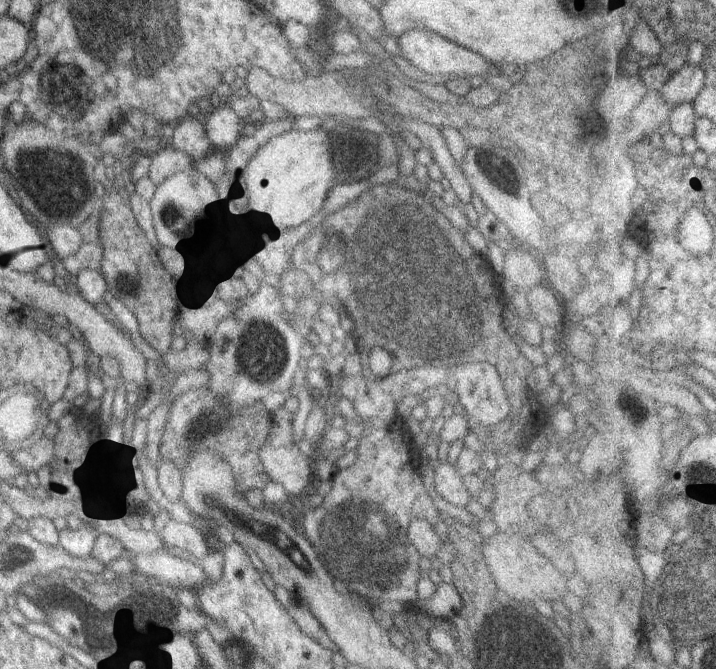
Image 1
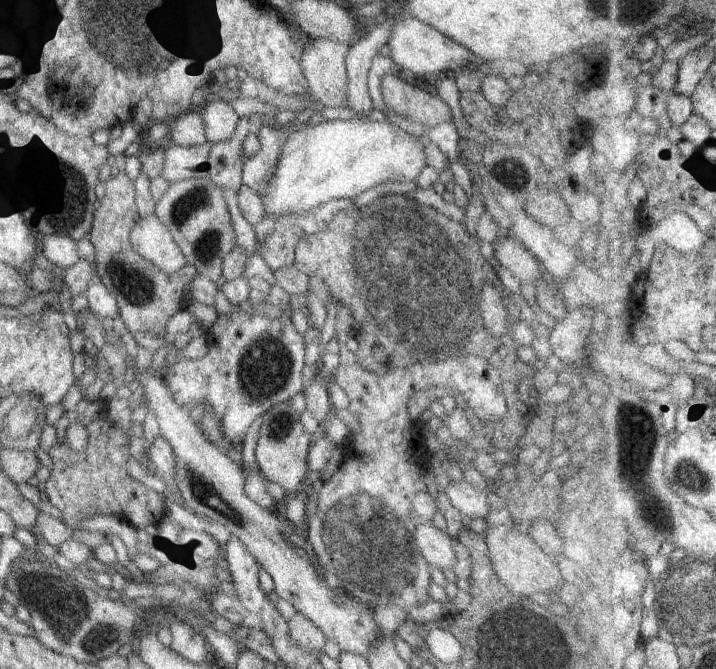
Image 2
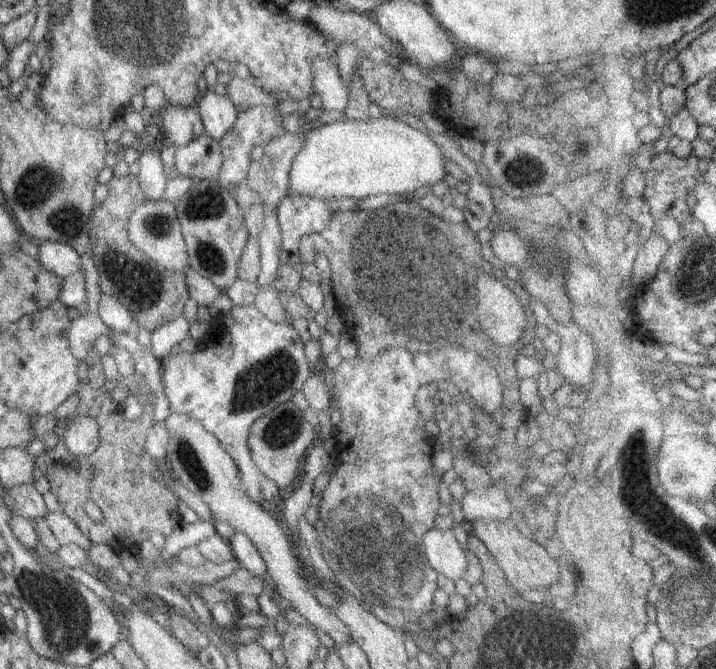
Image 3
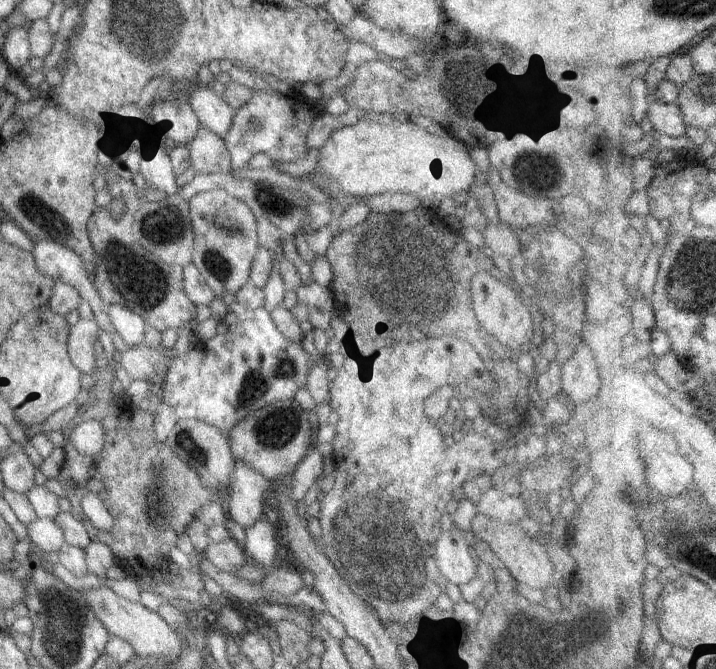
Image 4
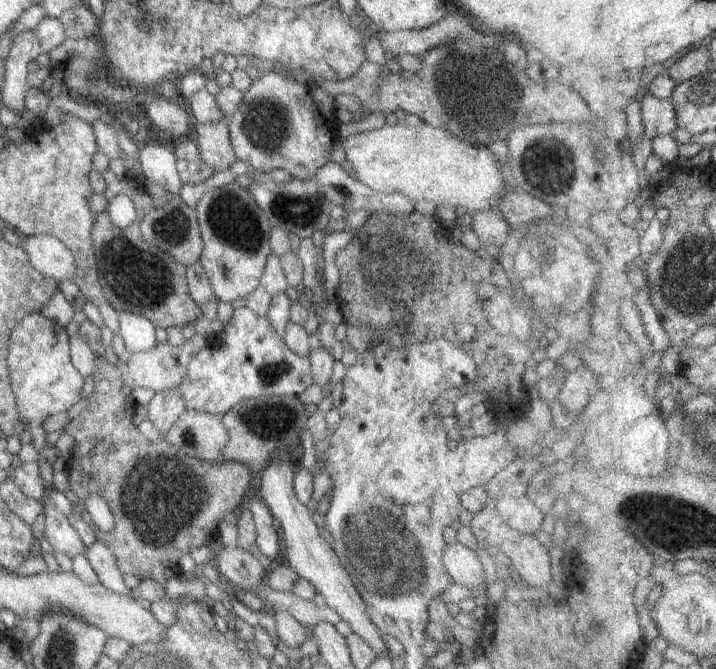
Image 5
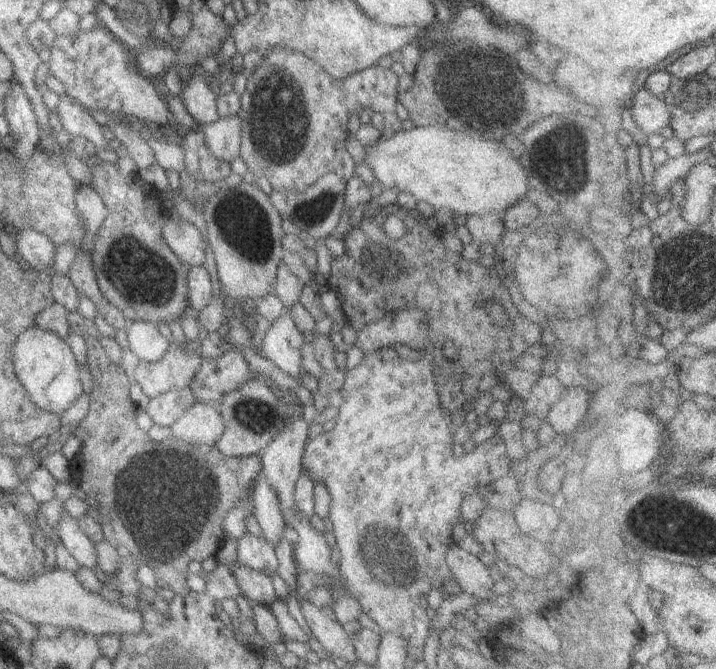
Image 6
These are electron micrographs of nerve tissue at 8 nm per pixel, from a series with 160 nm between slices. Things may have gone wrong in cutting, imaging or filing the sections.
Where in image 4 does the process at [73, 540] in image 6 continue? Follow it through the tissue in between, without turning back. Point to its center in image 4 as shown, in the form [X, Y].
[47, 536]

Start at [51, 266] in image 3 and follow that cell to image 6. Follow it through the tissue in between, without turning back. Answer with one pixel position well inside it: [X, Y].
[37, 249]

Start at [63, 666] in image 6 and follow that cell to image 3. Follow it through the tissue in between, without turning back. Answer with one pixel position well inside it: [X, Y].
[66, 623]

